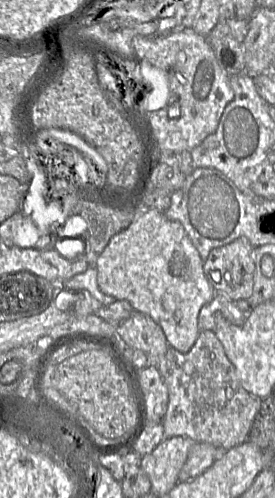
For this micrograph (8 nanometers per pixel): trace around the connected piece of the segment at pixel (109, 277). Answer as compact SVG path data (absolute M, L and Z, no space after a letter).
M145 208L126 229L114 235L97 259L100 290L129 303L162 329L169 346L188 352L199 335L198 315L216 292L204 274L203 261L183 226L154 208Z

